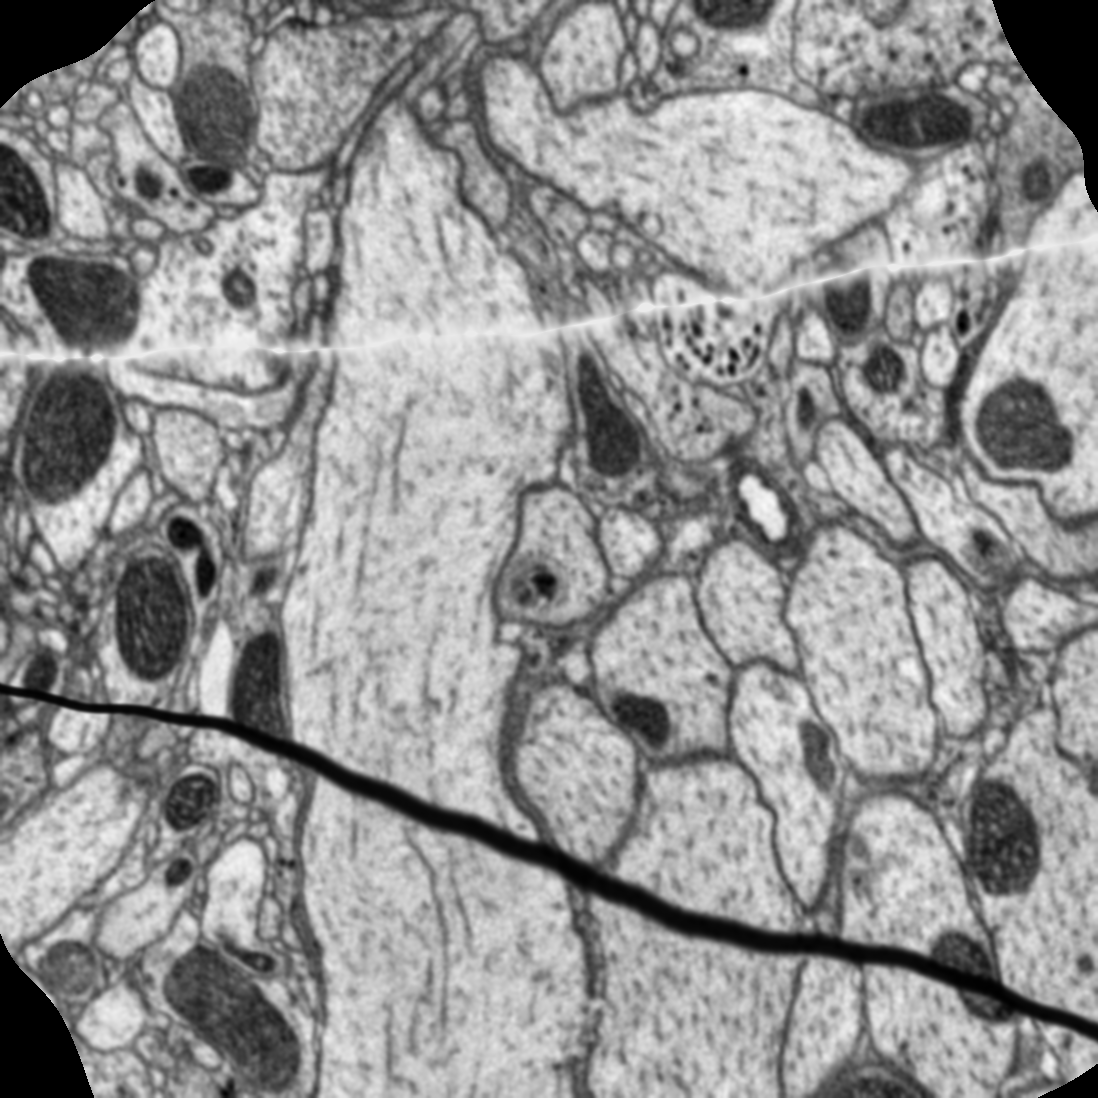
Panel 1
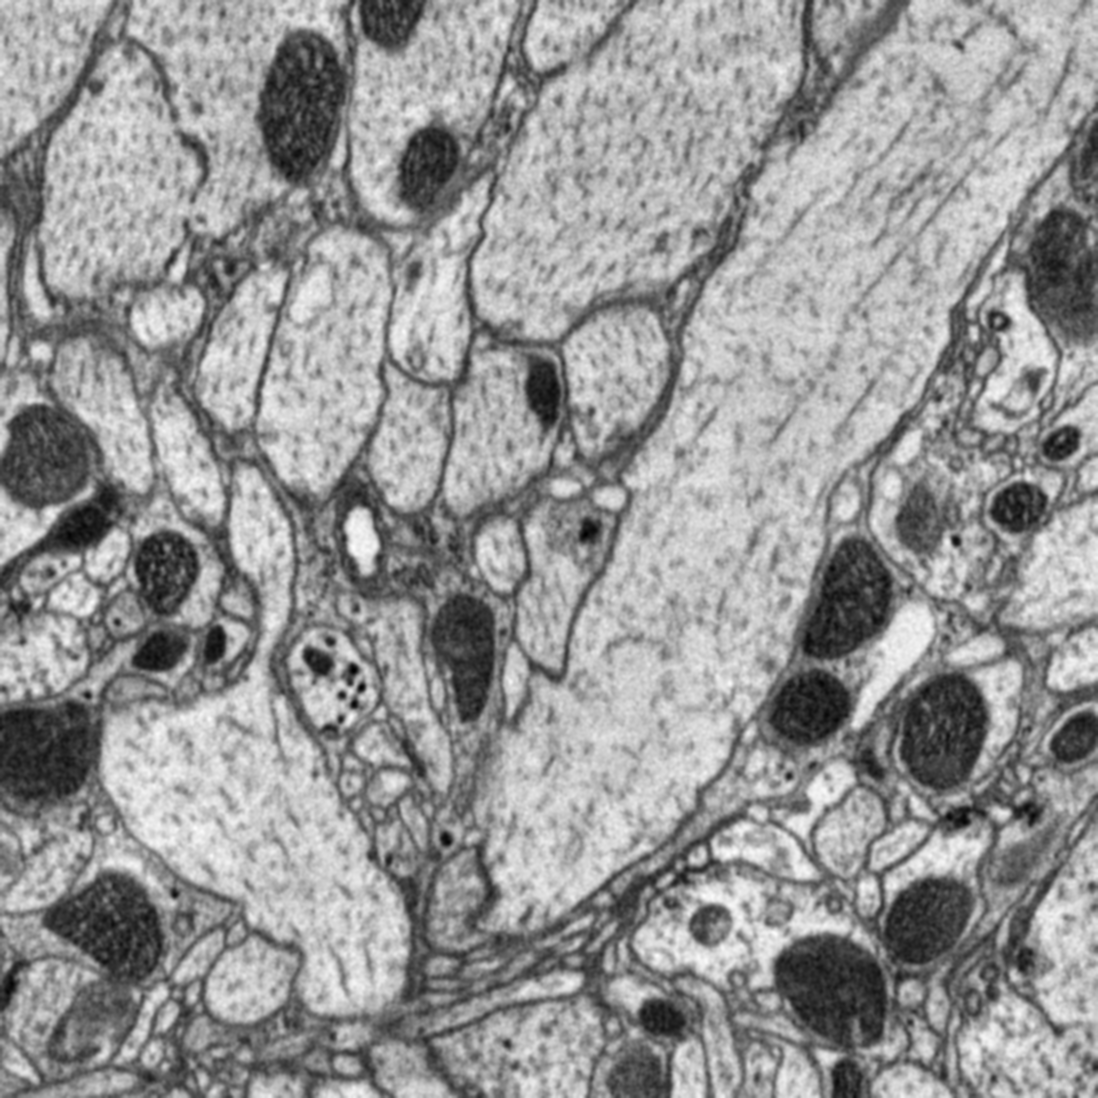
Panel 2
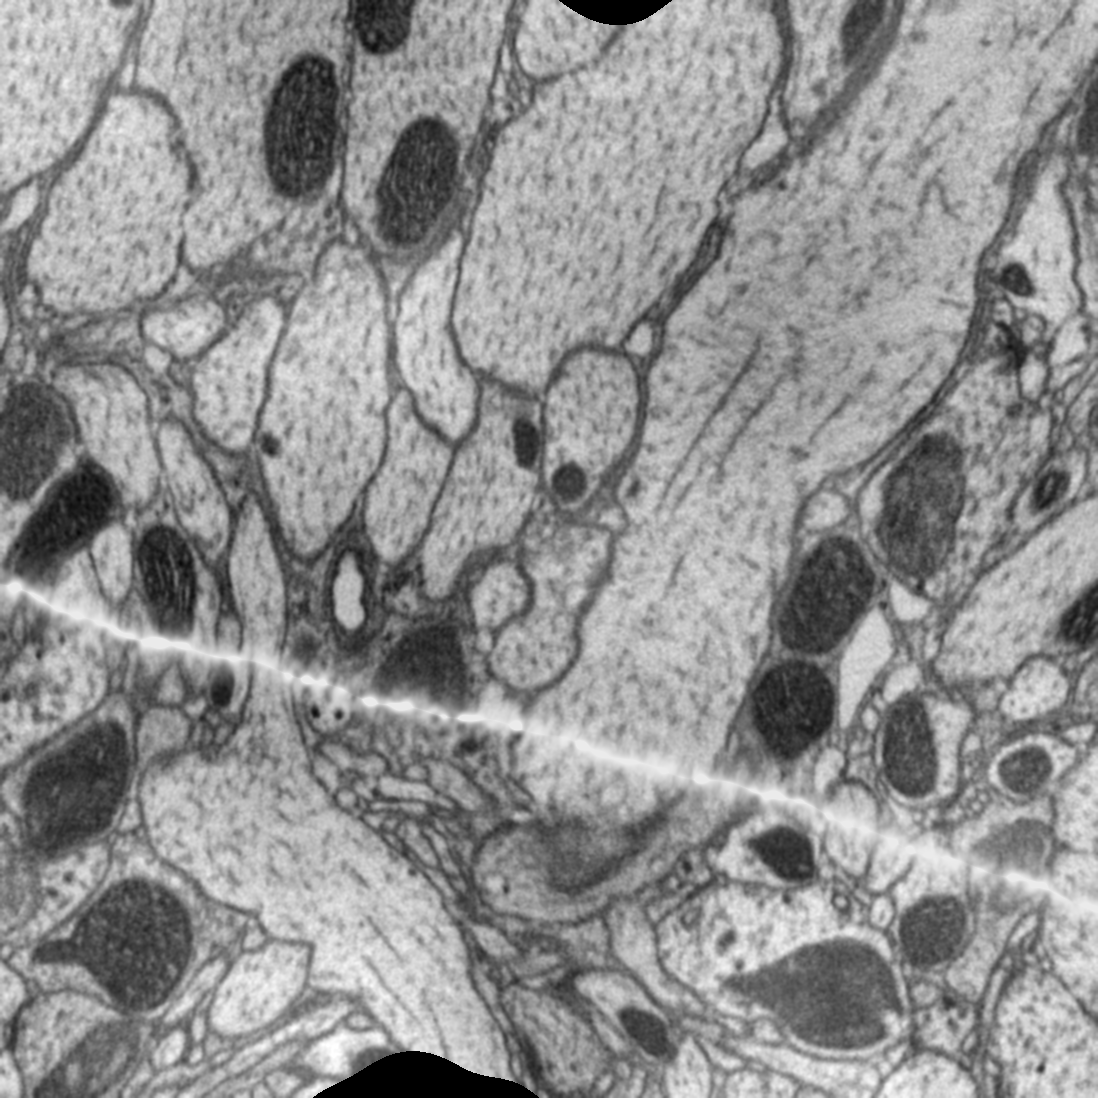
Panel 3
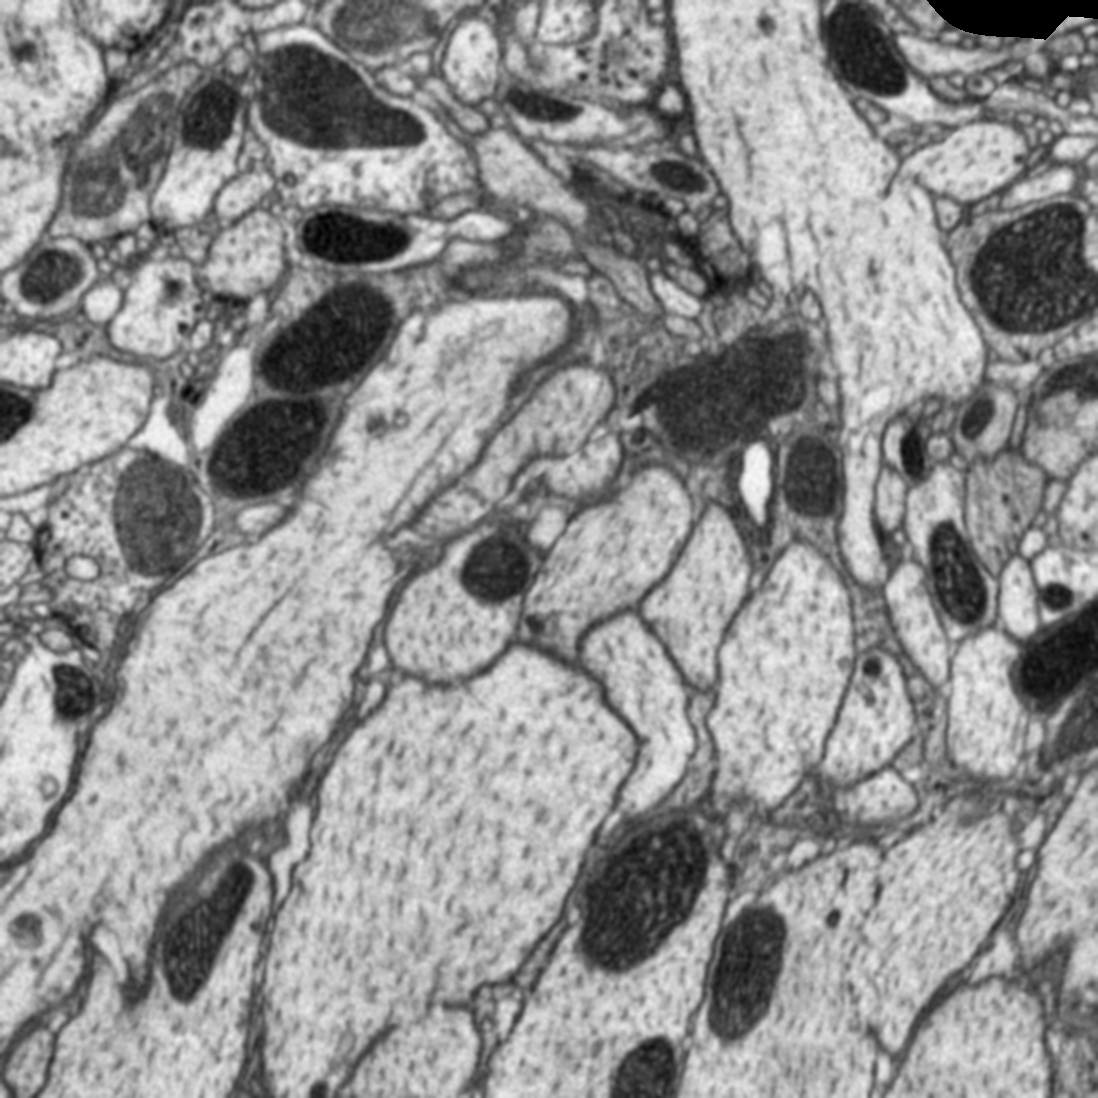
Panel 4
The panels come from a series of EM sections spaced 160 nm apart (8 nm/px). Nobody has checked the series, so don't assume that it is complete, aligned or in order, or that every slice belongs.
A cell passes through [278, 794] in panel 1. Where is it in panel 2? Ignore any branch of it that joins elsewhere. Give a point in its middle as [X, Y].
[946, 561]

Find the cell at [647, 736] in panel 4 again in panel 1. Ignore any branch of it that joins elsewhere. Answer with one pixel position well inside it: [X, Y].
[780, 741]

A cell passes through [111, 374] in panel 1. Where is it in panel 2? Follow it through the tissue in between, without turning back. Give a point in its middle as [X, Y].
[773, 850]

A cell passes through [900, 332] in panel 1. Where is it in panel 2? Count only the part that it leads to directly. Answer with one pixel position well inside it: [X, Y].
[126, 617]

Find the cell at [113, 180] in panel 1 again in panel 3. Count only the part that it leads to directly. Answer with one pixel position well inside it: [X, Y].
[634, 941]

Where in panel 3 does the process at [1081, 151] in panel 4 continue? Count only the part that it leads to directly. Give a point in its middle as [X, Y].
[174, 1046]

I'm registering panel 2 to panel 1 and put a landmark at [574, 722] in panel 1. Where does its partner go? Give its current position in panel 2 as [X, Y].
[588, 371]

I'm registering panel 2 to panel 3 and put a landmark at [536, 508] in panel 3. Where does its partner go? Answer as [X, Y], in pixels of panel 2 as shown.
[556, 495]

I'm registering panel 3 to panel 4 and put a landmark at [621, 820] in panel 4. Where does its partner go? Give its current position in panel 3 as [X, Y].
[444, 281]

